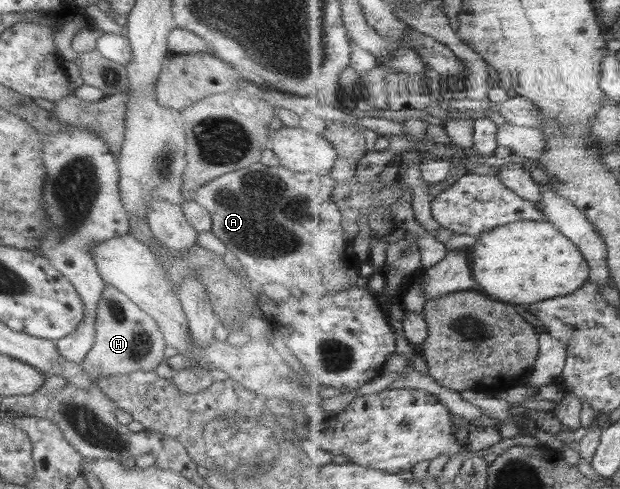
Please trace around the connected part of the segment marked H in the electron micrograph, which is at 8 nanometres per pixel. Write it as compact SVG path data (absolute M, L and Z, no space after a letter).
M104 287L94 315L95 341L91 351L80 361L82 370L90 380L96 381L102 374L112 376L154 370L160 362L165 361L163 351L166 345L154 319L116 288Z

